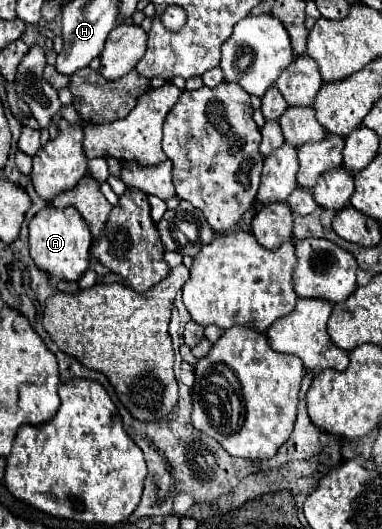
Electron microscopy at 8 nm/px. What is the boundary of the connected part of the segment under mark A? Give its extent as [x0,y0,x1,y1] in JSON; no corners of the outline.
[28,203,92,281]

